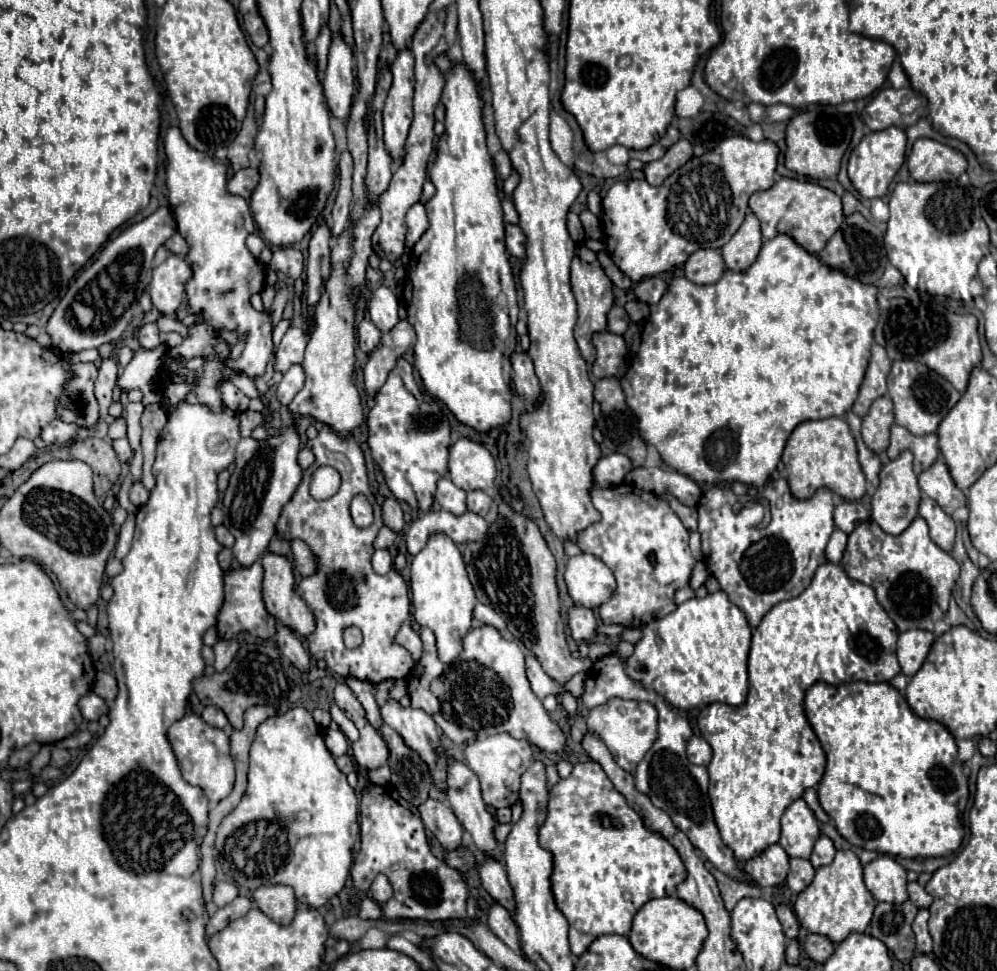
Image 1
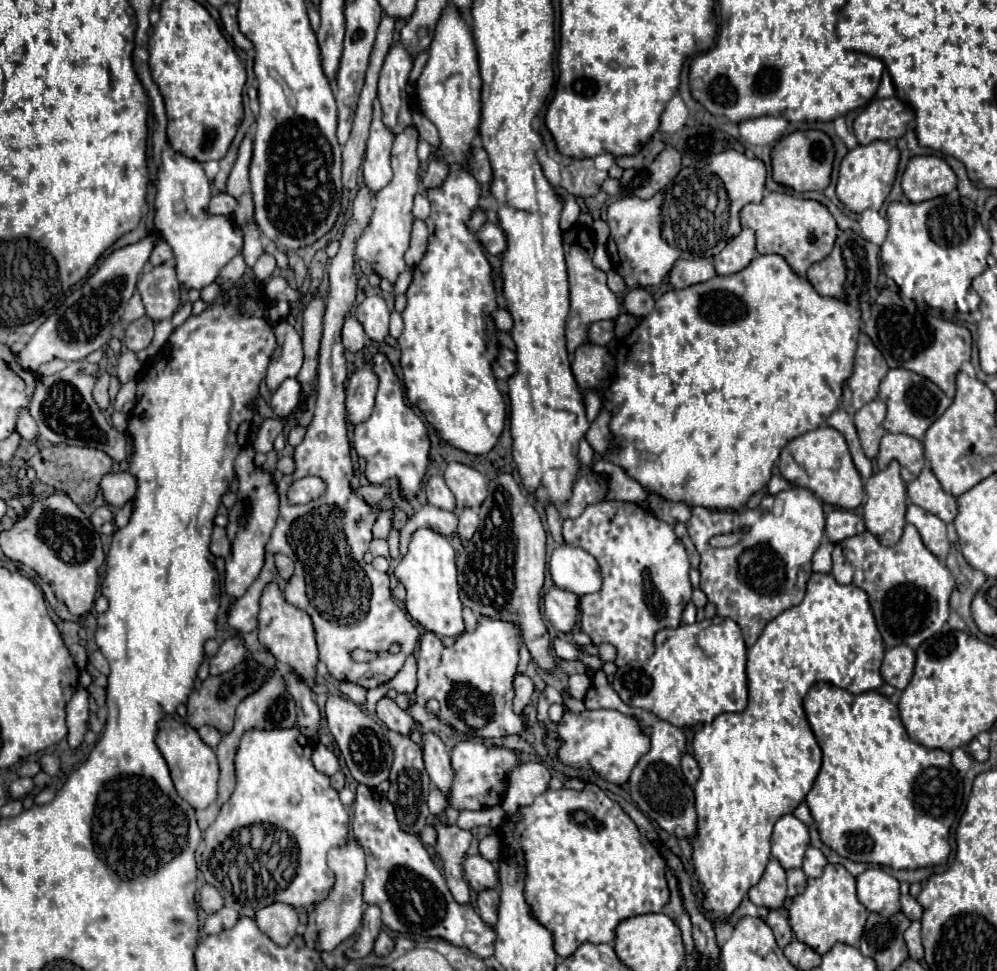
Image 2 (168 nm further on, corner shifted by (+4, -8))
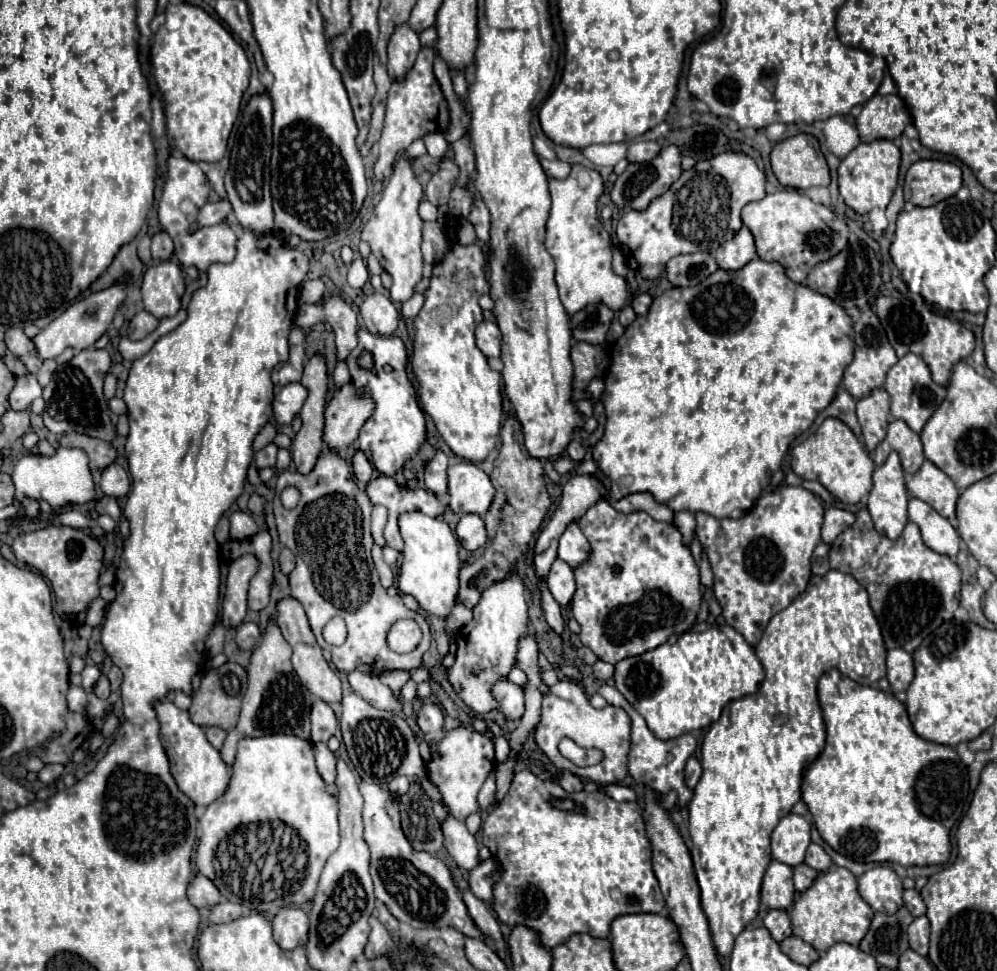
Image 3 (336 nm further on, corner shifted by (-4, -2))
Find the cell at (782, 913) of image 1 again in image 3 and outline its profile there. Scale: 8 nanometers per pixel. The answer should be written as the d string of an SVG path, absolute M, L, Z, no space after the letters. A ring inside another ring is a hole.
M770 909L768 911L768 915L764 917L764 927L772 933L772 937L776 941L782 941L782 939L792 935L790 917L788 917L786 911L780 911L780 909Z

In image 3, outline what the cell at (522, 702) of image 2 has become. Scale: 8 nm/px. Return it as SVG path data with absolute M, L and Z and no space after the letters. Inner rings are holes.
M498 681L492 693L500 703L498 711L504 713L506 719L520 719L524 715L524 687L512 681Z

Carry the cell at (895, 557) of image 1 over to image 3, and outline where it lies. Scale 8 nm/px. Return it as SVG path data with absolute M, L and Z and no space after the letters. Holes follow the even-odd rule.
M860 509L856 513L854 525L850 525L846 531L842 531L836 537L836 541L832 543L830 567L838 569L842 573L854 575L866 587L866 591L870 595L872 611L882 627L886 649L902 647L910 653L916 651L916 647L924 641L924 637L928 637L932 631L936 631L944 621L952 619L952 615L958 607L958 601L960 601L960 569L958 569L958 565L948 555L940 555L940 553L932 551L930 547L926 547L920 537L920 529L912 521L906 525L904 533L896 541L890 541L888 537L880 535L874 529L870 513L866 509Z

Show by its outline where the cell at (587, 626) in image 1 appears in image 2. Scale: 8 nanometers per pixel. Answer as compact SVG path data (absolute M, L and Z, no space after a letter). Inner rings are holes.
M552 585L544 595L544 615L556 631L570 633L578 617L578 595Z

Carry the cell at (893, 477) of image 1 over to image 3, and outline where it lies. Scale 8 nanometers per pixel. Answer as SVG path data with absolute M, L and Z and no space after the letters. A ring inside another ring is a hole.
M892 451L884 465L874 471L874 487L868 499L876 531L888 539L898 539L908 523L908 491L900 457Z

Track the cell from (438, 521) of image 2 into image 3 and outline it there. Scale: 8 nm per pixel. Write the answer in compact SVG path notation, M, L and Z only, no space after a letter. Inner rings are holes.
M378 477L368 483L368 497L372 503L382 503L388 509L388 523L384 527L386 545L402 549L404 541L400 537L398 517L404 511L422 511L430 517L440 517L446 505L432 493L424 489L406 489L398 485L392 477Z

